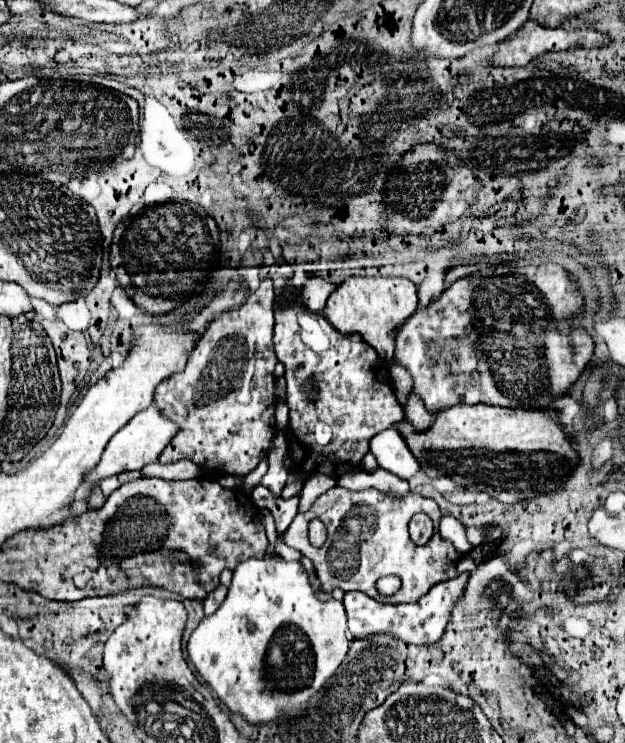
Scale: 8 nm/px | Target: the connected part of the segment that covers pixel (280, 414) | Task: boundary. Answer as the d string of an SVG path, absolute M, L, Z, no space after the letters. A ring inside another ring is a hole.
M278 403L275 409L275 426L279 430L286 430L289 425L289 408L286 403Z

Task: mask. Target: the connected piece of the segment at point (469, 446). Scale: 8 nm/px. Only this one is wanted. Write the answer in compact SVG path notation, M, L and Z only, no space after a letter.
M463 404L439 410L431 426L423 432L415 430L407 420L393 424L393 428L401 432L409 450L421 464L421 470L431 480L447 476L453 478L457 484L469 486L479 492L487 492L489 496L501 500L503 504L517 504L535 498L539 494L547 494L557 486L563 486L579 464L579 456L575 456L573 452L573 440L559 424L555 410L527 412L527 410L511 410L487 404L475 404L475 406Z

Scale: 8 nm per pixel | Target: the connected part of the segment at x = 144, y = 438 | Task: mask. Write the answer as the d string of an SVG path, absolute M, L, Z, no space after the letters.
M151 404L147 410L139 412L135 418L131 418L115 434L115 438L111 438L111 442L107 444L107 450L103 452L99 466L95 466L95 470L87 476L87 480L97 482L97 480L103 480L107 476L115 476L115 474L121 474L125 470L139 470L145 464L155 462L159 458L159 454L163 452L163 448L173 440L177 430L179 430L177 424L173 420L169 420L167 416L163 416L155 404Z

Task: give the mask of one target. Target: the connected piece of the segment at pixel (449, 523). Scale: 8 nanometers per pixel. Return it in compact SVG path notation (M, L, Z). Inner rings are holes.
M445 514L439 522L439 532L441 532L441 538L451 542L453 548L459 552L459 554L467 554L473 546L467 542L467 534L465 534L465 526L451 514Z

